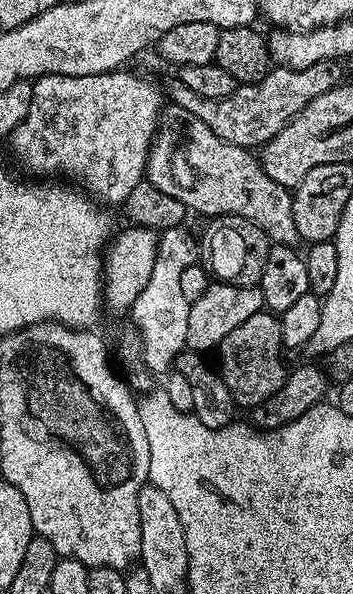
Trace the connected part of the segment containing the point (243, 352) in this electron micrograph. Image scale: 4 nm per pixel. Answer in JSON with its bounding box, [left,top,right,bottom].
[217,311,289,406]

